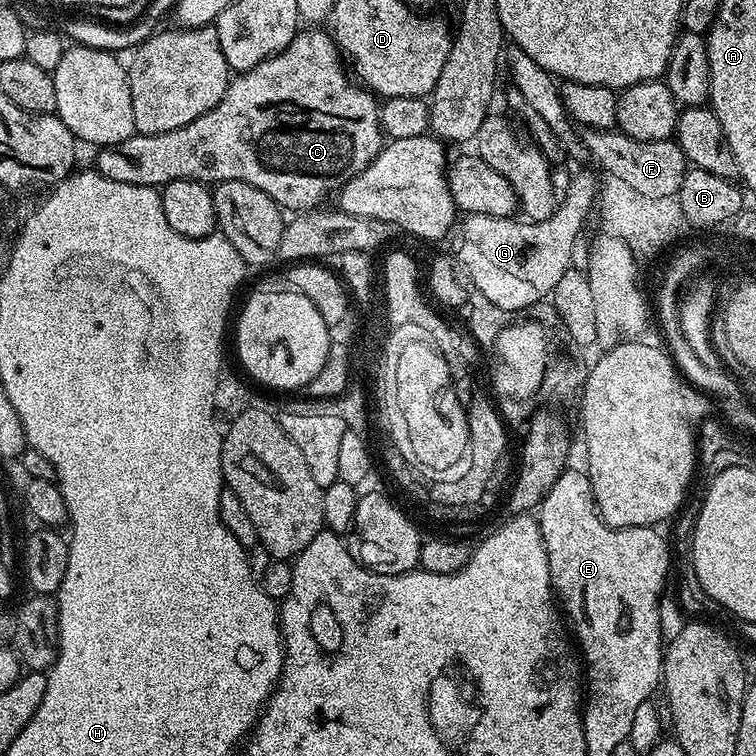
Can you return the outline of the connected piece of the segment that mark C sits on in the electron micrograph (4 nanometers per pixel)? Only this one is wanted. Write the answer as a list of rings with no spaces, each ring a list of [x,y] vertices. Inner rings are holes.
[[[320,30],[297,31],[286,50],[263,60],[249,72],[241,72],[229,79],[222,102],[206,114],[194,118],[194,122],[178,130],[145,136],[137,134],[126,138],[126,142],[121,144],[101,147],[97,151],[100,153],[96,156],[95,171],[106,178],[114,178],[114,182],[130,182],[151,188],[175,180],[198,180],[209,186],[224,180],[237,180],[258,186],[258,190],[265,192],[275,204],[289,213],[303,214],[319,209],[323,205],[320,203],[331,192],[332,195],[339,193],[346,182],[362,174],[362,170],[374,162],[386,143],[386,137],[380,123],[377,97],[346,71],[335,39],[327,31],[316,31]]]

